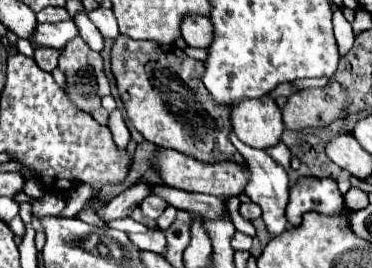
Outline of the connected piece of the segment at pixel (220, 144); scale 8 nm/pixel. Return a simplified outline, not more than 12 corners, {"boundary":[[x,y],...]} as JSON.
{"boundary":[[120,35],[112,73],[146,141],[244,163],[202,61]]}

